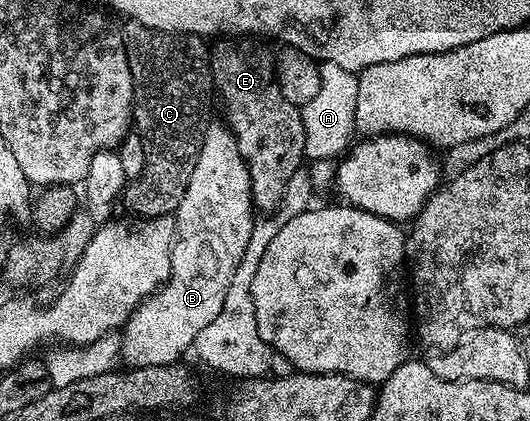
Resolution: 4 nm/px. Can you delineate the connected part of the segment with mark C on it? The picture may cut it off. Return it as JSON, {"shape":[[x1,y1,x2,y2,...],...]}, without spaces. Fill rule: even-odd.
{"shape":[[125,21,123,42,130,66,132,84,132,119,135,133,142,138,146,160,139,178,129,181,122,193,123,203,140,218,168,216,181,204,190,176,200,157,201,142,210,123,210,98,213,99,212,71,209,68,209,45,200,36,188,33,156,31,136,21]]}

